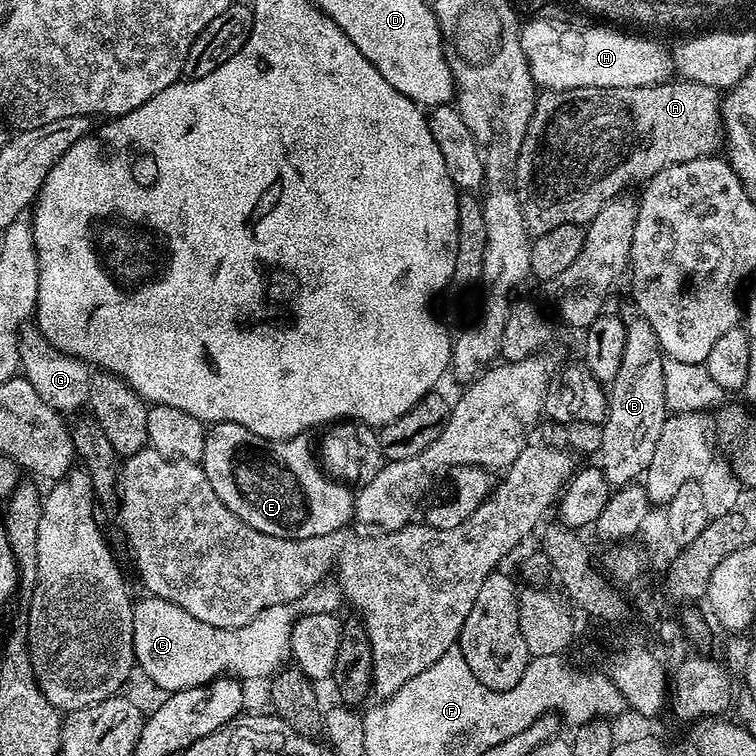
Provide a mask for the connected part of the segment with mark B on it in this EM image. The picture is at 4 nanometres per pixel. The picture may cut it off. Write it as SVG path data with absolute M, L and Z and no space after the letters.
M632 314L624 320L626 328L626 346L622 350L622 366L618 366L618 374L612 379L608 394L608 412L604 415L602 425L602 446L598 453L598 467L606 478L609 489L615 490L635 484L643 477L645 470L654 459L654 446L662 435L662 426L667 422L670 411L667 406L665 387L663 386L663 362L665 357L660 351L660 343L646 318Z

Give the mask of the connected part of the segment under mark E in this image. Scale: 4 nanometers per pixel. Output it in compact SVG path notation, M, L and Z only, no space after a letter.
M234 422L213 424L206 432L206 446L202 467L214 494L242 518L254 530L270 534L274 538L318 538L318 534L341 531L344 524L354 516L354 492L347 484L341 484L323 467L316 465L307 435L295 436L292 440L263 440L258 434L238 426Z

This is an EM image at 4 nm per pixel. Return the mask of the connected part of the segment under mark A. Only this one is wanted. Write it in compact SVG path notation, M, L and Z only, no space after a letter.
M683 78L649 88L541 91L516 163L516 193L528 235L535 238L549 234L563 224L586 226L606 202L627 193L631 184L647 182L663 168L713 155L722 144L721 103L717 89Z

